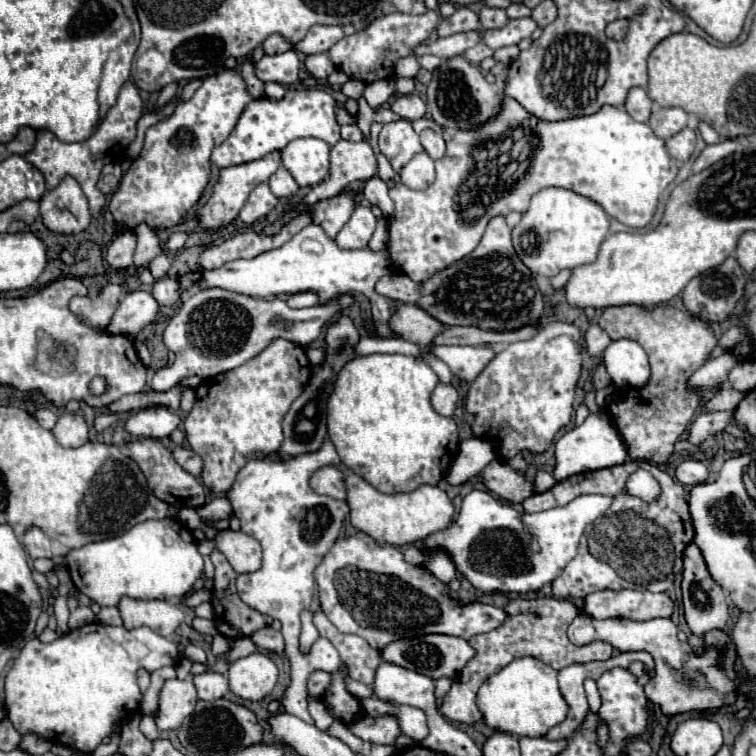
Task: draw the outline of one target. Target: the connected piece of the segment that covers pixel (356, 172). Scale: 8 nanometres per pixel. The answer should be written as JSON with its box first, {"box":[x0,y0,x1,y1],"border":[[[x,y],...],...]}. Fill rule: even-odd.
{"box":[304,139,378,205],"border":[[[340,139],[330,149],[330,177],[314,185],[312,191],[304,197],[304,203],[312,205],[320,199],[334,197],[350,183],[366,181],[374,177],[376,171],[378,171],[378,163],[368,141],[352,143]]]}

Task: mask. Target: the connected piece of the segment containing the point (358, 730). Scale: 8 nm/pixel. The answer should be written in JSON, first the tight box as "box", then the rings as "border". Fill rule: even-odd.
{"box":[346,717,400,745],"border":[[[362,717],[358,721],[346,723],[346,727],[356,737],[380,745],[394,745],[394,739],[400,735],[400,727],[394,717]]]}

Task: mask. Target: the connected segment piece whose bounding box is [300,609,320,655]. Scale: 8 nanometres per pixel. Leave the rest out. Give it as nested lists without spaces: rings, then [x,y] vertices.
[[[304,609],[302,613],[300,613],[300,619],[302,619],[302,635],[300,635],[300,649],[302,649],[302,653],[306,655],[308,651],[310,651],[310,647],[312,647],[312,643],[320,637],[320,633],[318,633],[318,629],[314,627],[314,623],[312,623],[312,613],[308,611],[308,609]]]

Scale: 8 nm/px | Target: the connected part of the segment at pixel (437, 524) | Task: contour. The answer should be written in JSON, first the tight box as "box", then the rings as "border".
{"box":[344,473,454,545],"border":[[[350,473],[344,477],[346,485],[346,503],[350,507],[350,523],[354,529],[368,533],[378,543],[388,545],[410,545],[426,539],[428,535],[446,529],[454,515],[454,507],[448,495],[434,485],[420,485],[408,493],[380,493],[360,475]]]}

